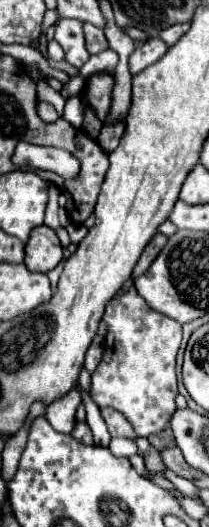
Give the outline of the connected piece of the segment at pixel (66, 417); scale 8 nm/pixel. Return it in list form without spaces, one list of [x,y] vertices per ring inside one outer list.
[[[74,387],[68,395],[64,395],[62,399],[56,399],[48,407],[46,419],[56,431],[64,434],[72,433],[76,425],[76,409],[78,409],[76,403],[82,403],[82,401],[80,392]]]

